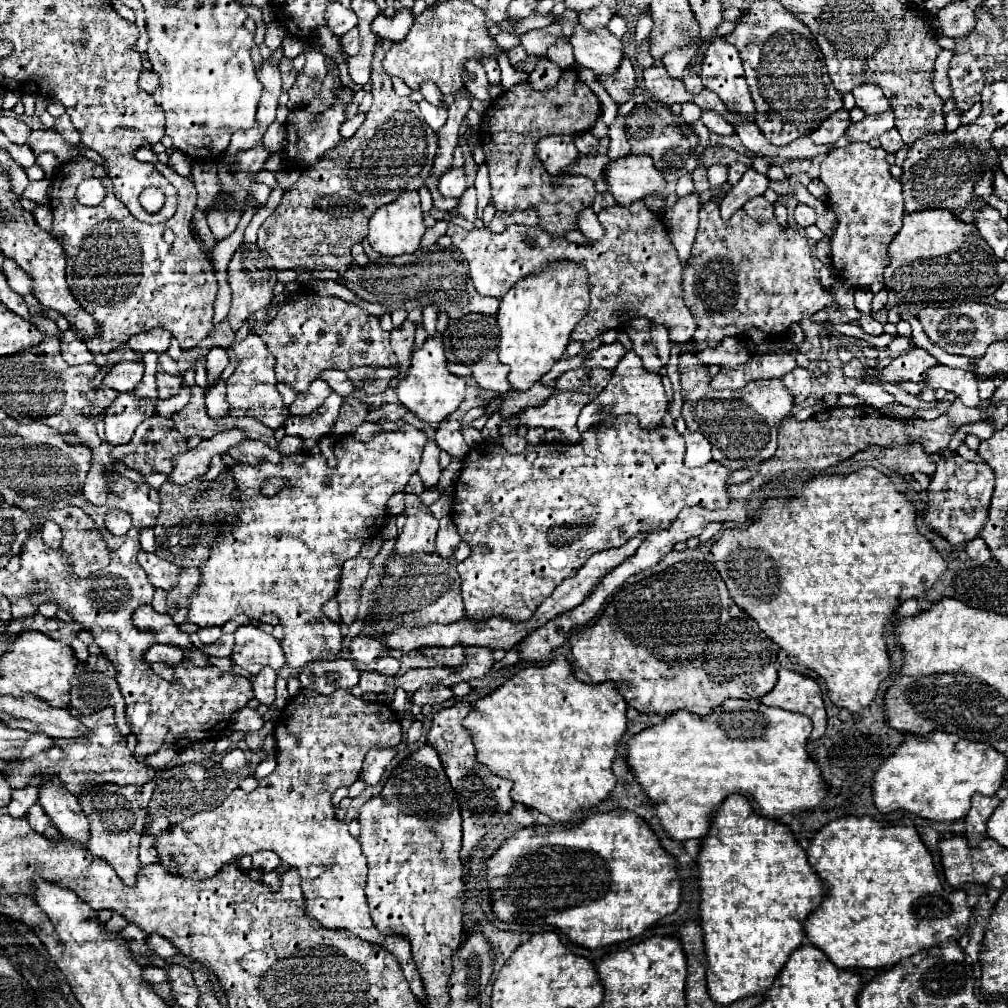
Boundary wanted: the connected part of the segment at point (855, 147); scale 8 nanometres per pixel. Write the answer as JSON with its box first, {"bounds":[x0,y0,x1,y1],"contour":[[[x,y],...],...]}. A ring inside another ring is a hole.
{"bounds":[820,142,904,288],"contour":[[[858,142],[848,144],[846,148],[838,148],[826,154],[820,166],[820,180],[828,186],[828,206],[834,210],[838,226],[832,236],[832,266],[854,288],[870,288],[872,282],[884,280],[884,268],[890,264],[888,246],[892,238],[902,228],[904,216],[904,200],[902,200],[902,184],[890,174],[890,166],[886,162],[886,152],[882,148],[872,148],[870,144]]]}

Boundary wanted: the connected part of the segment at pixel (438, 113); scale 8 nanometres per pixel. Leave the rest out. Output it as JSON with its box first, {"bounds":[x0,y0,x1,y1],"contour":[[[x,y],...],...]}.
{"bounds":[420,100,448,132],"contour":[[[426,100],[420,102],[420,112],[422,112],[426,124],[428,124],[434,132],[438,132],[440,126],[442,126],[442,124],[446,122],[446,118],[448,118],[448,108],[446,108],[446,106],[432,106],[432,104],[426,102]]]}

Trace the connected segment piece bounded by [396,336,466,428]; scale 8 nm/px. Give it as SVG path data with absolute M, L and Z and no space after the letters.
M434 336L428 338L420 350L412 352L412 366L408 378L398 384L396 394L398 402L404 408L408 408L412 414L416 414L432 428L438 428L440 422L446 420L460 406L460 402L464 400L464 390L466 390L464 378L450 374L446 368L446 352L442 348L442 338Z

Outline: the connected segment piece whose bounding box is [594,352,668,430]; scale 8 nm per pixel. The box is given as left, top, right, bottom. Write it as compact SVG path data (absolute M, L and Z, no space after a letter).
M628 352L618 362L618 366L614 368L614 372L610 376L610 382L606 384L606 388L600 392L600 396L594 402L598 402L606 412L606 418L602 418L602 420L608 420L608 418L620 416L620 414L634 414L640 420L640 426L646 430L654 430L656 426L660 426L664 414L668 412L668 400L666 400L666 394L662 388L660 374L648 372L642 366L642 360L634 352Z

